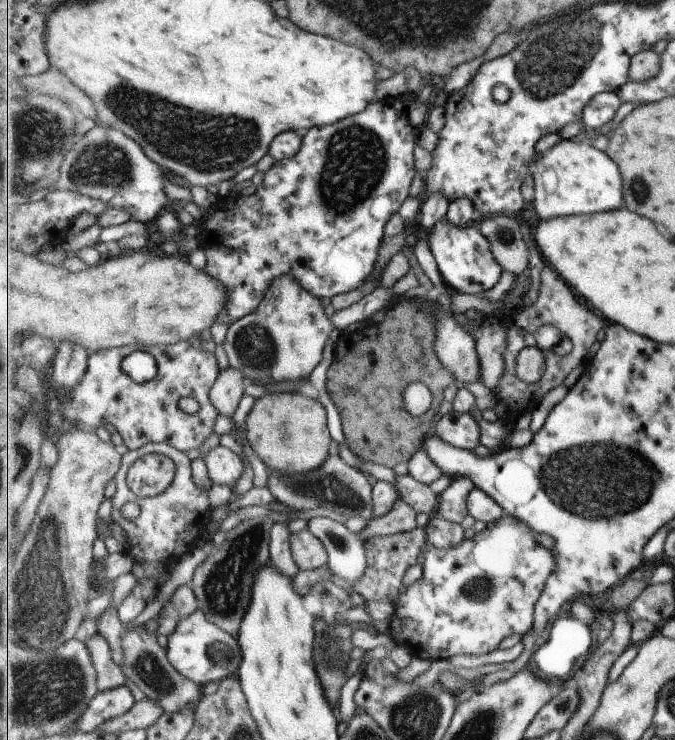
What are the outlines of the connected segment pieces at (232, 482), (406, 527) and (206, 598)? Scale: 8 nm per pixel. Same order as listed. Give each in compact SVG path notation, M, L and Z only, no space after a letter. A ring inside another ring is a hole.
M225 446L213 447L203 460L208 468L210 480L215 484L225 484L235 488L239 478L243 476L243 460L239 454Z
M400 498L385 518L372 519L358 536L363 542L367 542L373 536L411 532L415 528L417 528L417 511Z
M269 516L252 517L240 522L227 533L226 541L220 549L205 559L194 572L191 589L198 600L198 609L204 613L209 622L218 628L237 636L251 606L255 572L270 563L271 532L275 520ZM237 602L237 610L229 610Z

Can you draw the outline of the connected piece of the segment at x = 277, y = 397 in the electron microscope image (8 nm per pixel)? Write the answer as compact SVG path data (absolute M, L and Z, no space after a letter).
M313 392L269 393L255 400L245 421L246 438L266 469L279 474L309 474L325 464L333 438L329 434L327 410Z

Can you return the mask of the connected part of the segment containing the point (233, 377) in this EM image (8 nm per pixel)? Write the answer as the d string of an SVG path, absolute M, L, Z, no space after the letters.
M231 365L222 370L220 379L213 386L211 393L213 406L217 408L217 412L229 417L235 414L239 402L245 396L245 388L248 383L249 381L241 370L237 370Z

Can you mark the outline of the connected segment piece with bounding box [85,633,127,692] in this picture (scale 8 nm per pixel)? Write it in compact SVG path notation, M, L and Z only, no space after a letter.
M97 633L85 644L92 654L93 665L96 666L97 686L99 686L100 692L124 686L125 680L127 680L126 675L122 667L115 662L109 642Z

